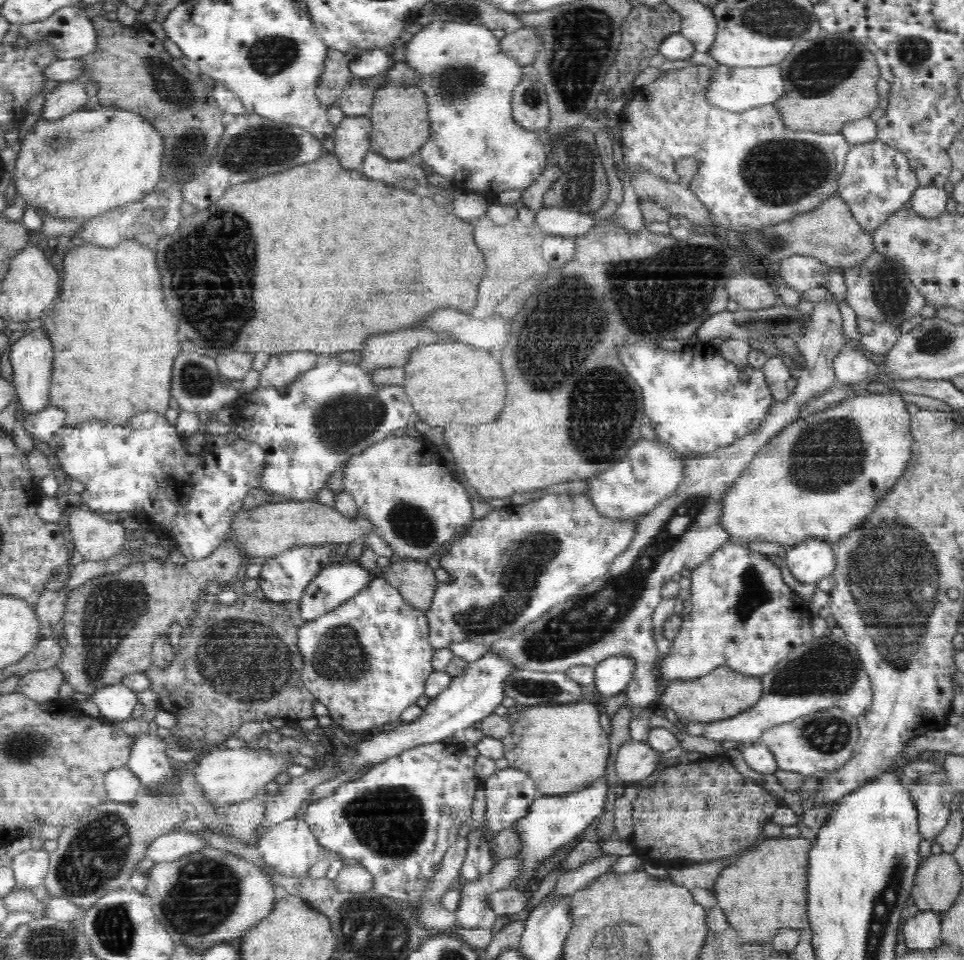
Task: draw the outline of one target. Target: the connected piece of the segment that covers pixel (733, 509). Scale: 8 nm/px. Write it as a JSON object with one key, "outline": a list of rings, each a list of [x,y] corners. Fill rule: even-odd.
{"outline":[[[871,393],[843,400],[785,426],[755,454],[748,468],[723,496],[722,524],[730,540],[744,544],[778,543],[786,547],[810,539],[834,543],[860,528],[864,518],[875,510],[878,500],[896,484],[908,466],[913,445],[910,420],[902,394]]]}

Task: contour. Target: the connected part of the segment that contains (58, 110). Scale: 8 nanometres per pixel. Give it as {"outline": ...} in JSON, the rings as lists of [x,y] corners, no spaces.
{"outline":[[[76,81],[62,83],[45,96],[43,114],[40,119],[54,122],[54,120],[83,109],[88,103],[88,93],[85,87]]]}

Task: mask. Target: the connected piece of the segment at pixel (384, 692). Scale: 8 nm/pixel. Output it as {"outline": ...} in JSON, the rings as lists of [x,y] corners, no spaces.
{"outline":[[[376,573],[368,587],[357,596],[328,614],[306,621],[298,630],[304,686],[318,702],[328,707],[333,722],[348,733],[368,731],[378,725],[400,721],[400,714],[425,694],[426,681],[435,672],[431,664],[434,648],[428,637],[426,612],[408,605],[400,590]]]}

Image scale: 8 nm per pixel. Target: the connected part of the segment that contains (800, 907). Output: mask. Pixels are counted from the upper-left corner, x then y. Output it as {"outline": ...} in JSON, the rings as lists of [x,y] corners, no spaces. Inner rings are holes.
{"outline":[[[770,837],[758,848],[744,851],[722,869],[713,886],[717,904],[726,914],[731,928],[747,944],[772,940],[782,928],[810,928],[807,916],[809,852],[813,844],[798,837]]]}

